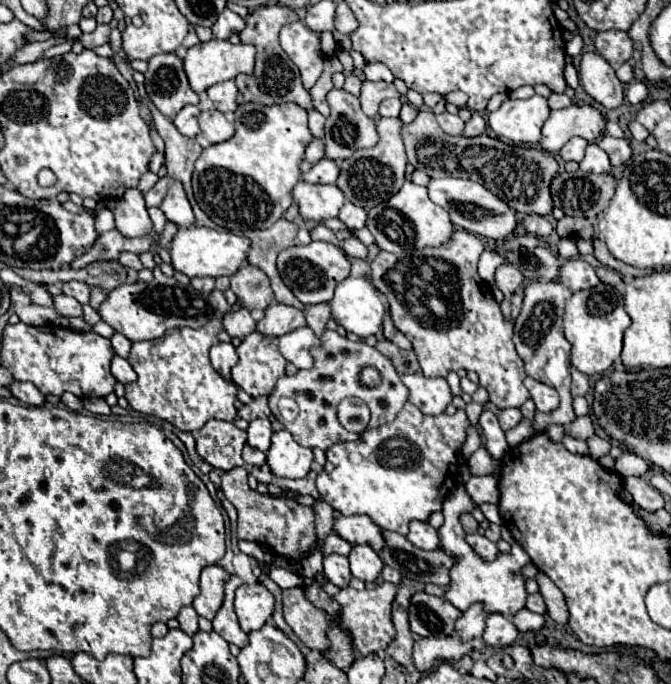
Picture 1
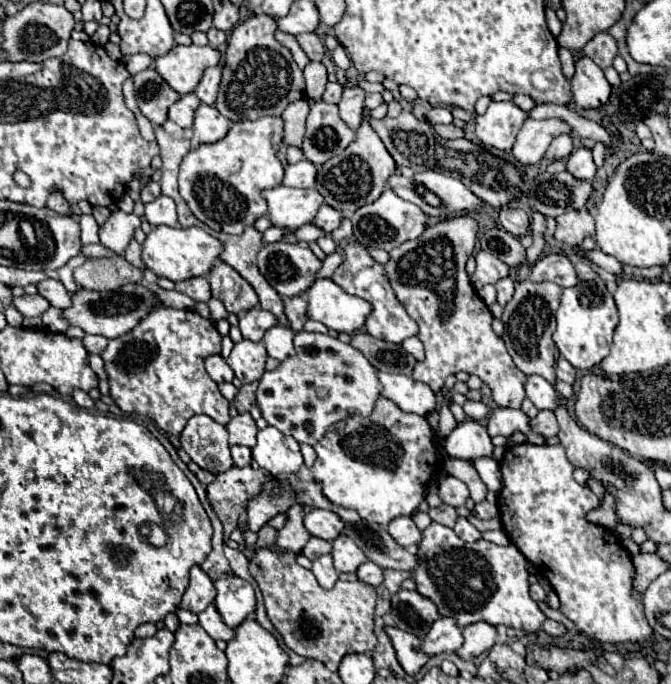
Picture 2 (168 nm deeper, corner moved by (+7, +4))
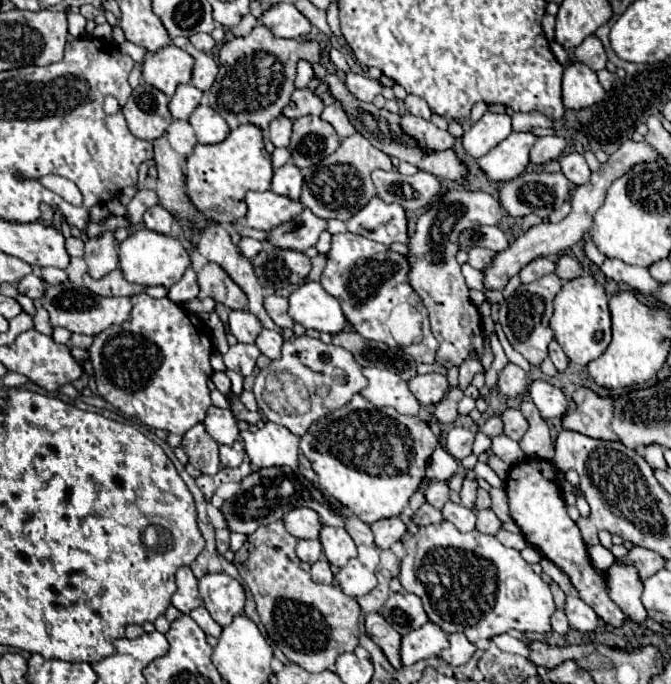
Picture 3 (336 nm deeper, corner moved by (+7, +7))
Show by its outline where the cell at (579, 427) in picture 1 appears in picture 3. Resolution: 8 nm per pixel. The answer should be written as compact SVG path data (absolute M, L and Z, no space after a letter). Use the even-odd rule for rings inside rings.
M507 409L503 415L501 415L501 419L503 419L503 433L509 437L509 439L513 439L513 441L519 441L523 435L525 435L525 431L527 431L527 421L525 421L525 417L521 415L521 411L517 411L517 409Z

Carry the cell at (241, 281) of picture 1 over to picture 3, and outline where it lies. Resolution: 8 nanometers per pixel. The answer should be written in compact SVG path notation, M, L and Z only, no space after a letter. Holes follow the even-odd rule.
M207 263L197 273L199 297L211 297L217 303L223 303L229 309L245 309L247 299L245 293L225 275L225 271L217 263Z

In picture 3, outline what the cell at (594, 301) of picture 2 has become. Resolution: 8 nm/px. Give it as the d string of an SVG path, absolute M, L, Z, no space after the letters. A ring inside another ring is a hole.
M581 275L577 279L565 281L563 289L555 297L551 327L557 343L573 363L587 365L589 361L603 355L611 341L611 313L607 307L605 289L591 275Z

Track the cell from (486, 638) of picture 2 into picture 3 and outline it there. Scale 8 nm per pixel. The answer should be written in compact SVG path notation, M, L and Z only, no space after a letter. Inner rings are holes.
M453 633L447 639L449 639L449 649L441 651L439 657L449 665L465 665L469 657L475 653L475 645L469 643L467 637L461 633Z

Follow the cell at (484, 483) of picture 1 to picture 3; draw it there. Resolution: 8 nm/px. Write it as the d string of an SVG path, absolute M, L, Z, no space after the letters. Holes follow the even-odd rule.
M433 481L425 491L425 501L437 509L443 509L447 499L449 499L449 487L445 481Z

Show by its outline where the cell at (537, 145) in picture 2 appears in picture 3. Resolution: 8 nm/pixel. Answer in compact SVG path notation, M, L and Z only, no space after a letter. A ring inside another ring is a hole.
M511 133L505 141L477 159L479 169L489 181L511 181L529 165L529 149L537 141L531 133Z

